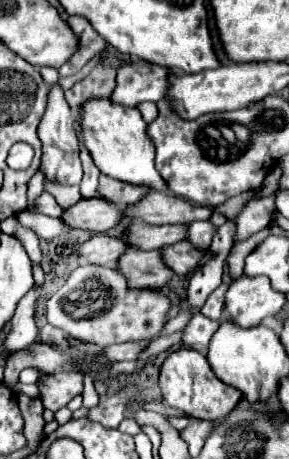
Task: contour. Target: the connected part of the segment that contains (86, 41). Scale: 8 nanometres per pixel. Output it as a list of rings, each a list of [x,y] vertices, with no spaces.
[[[69,16],[67,22],[69,22],[69,26],[73,28],[73,32],[81,38],[81,46],[79,46],[79,50],[71,56],[71,60],[59,68],[59,76],[63,76],[63,78],[67,78],[67,76],[71,76],[71,74],[79,72],[97,52],[105,50],[105,46],[107,46],[107,42],[103,40],[103,36],[99,36],[99,34],[91,28],[91,24],[87,24],[85,18],[81,18],[81,16]]]

